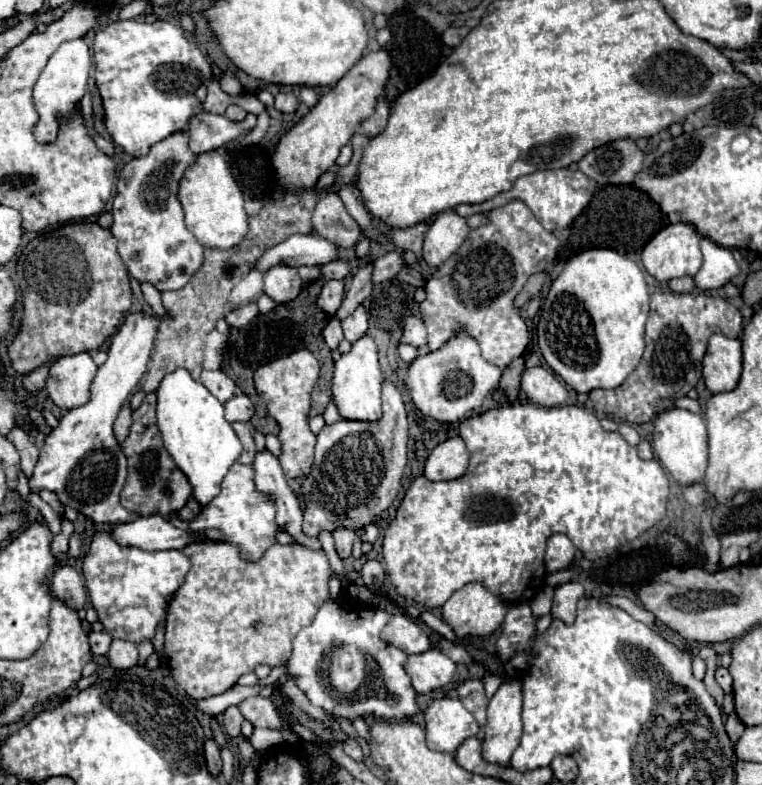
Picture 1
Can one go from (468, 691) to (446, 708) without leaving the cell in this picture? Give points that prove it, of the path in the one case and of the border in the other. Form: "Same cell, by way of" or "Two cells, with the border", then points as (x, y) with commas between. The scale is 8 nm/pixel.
Two cells, with the border (459, 698), (464, 707), (472, 713), (482, 729)

